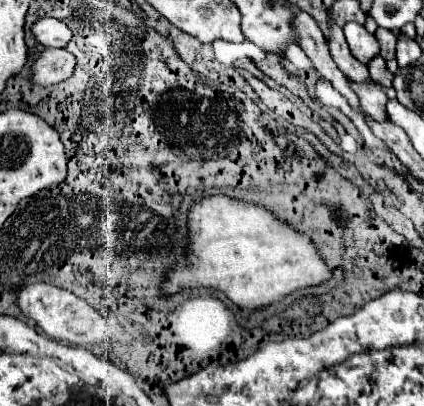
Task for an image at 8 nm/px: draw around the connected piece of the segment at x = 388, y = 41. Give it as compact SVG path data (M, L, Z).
M377 28L377 38L379 38L379 44L381 44L381 52L379 52L379 56L383 56L385 60L391 60L391 58L395 58L395 44L397 44L397 36L393 34L393 32L389 32L389 30L381 30L381 28Z

